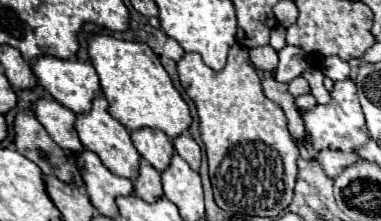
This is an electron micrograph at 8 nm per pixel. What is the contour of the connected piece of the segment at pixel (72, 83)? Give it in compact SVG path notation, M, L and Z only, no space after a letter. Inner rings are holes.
M38 57L32 65L32 71L38 79L38 83L64 107L72 109L76 115L88 113L92 109L92 101L96 95L102 93L100 89L100 79L96 69L90 63L84 61L68 61L68 59L58 59L58 57Z

